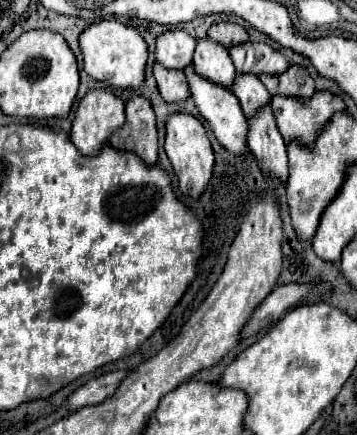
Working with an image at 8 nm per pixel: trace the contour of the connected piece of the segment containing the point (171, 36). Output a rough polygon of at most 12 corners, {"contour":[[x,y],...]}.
{"contour":[[185,31],[157,37],[157,63],[185,69],[195,37]]}

